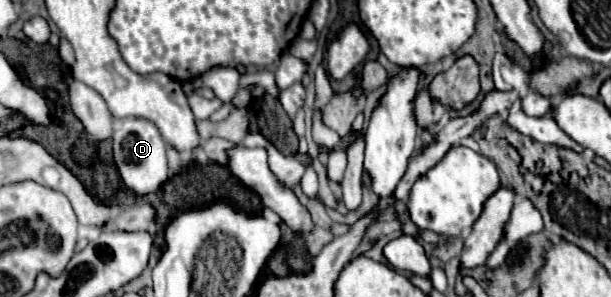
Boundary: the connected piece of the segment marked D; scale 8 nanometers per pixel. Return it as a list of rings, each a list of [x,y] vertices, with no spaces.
[[[125,117],[115,123],[113,161],[117,165],[117,171],[123,179],[123,183],[139,195],[157,193],[157,189],[169,179],[165,141],[163,141],[157,125],[153,125],[151,121],[145,121],[141,117]]]

